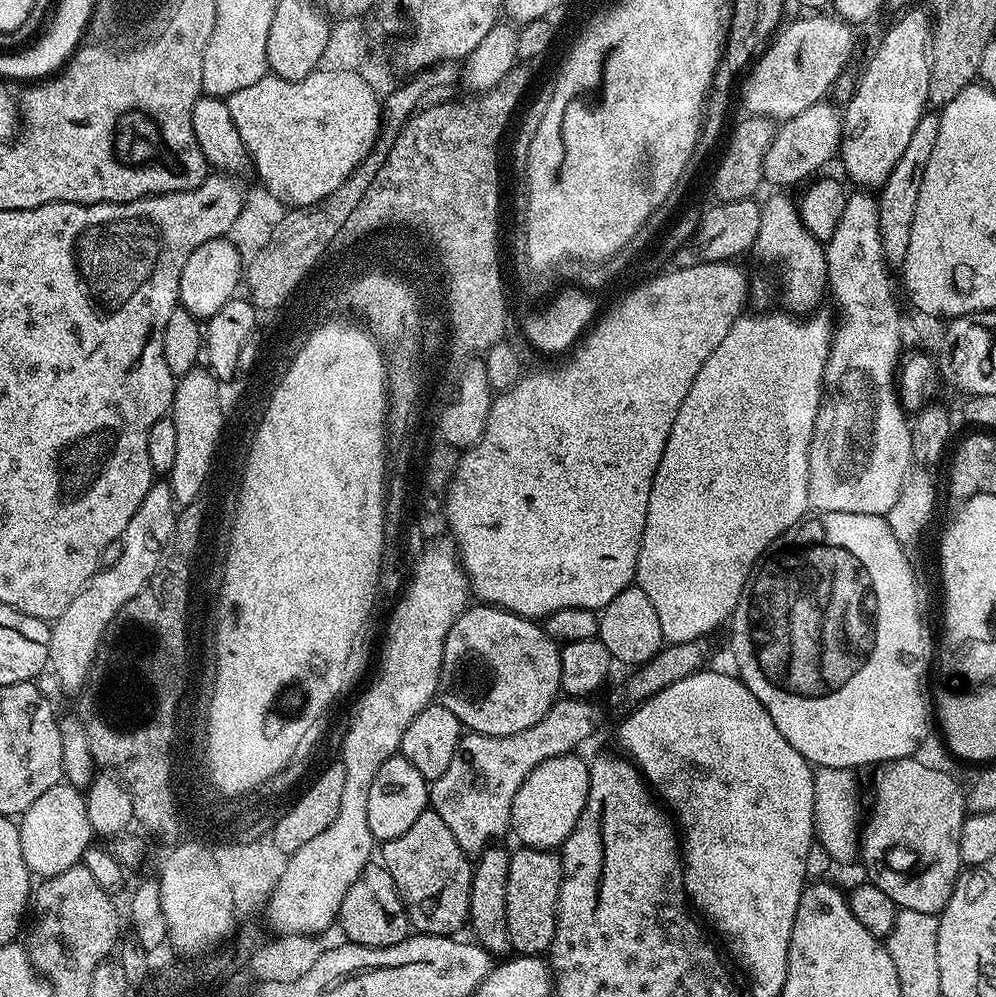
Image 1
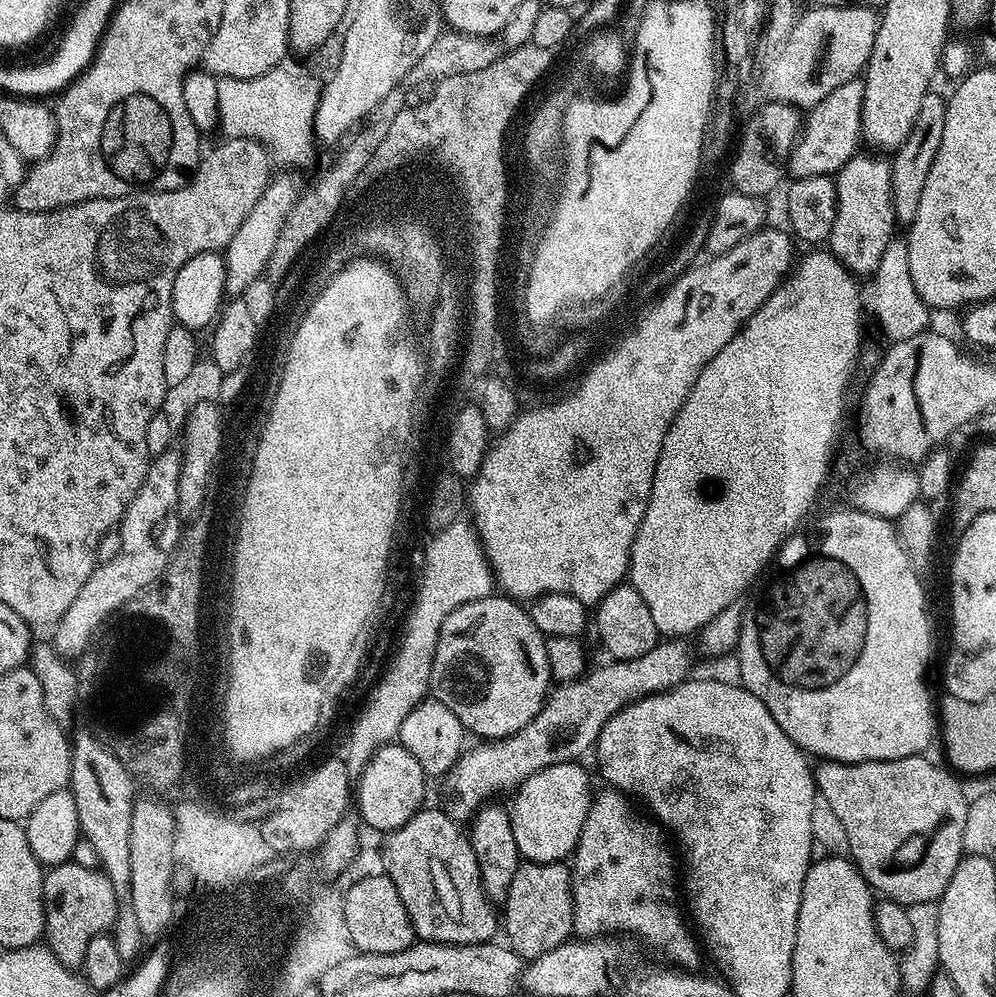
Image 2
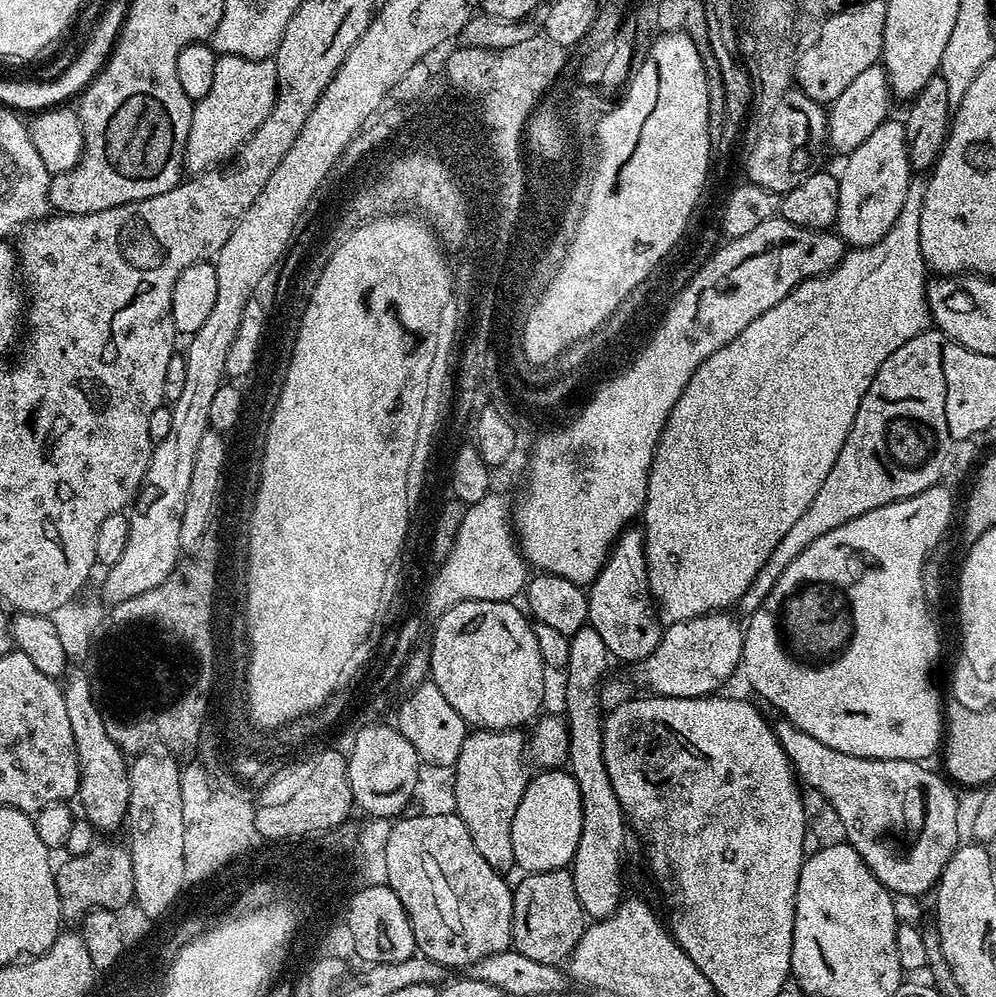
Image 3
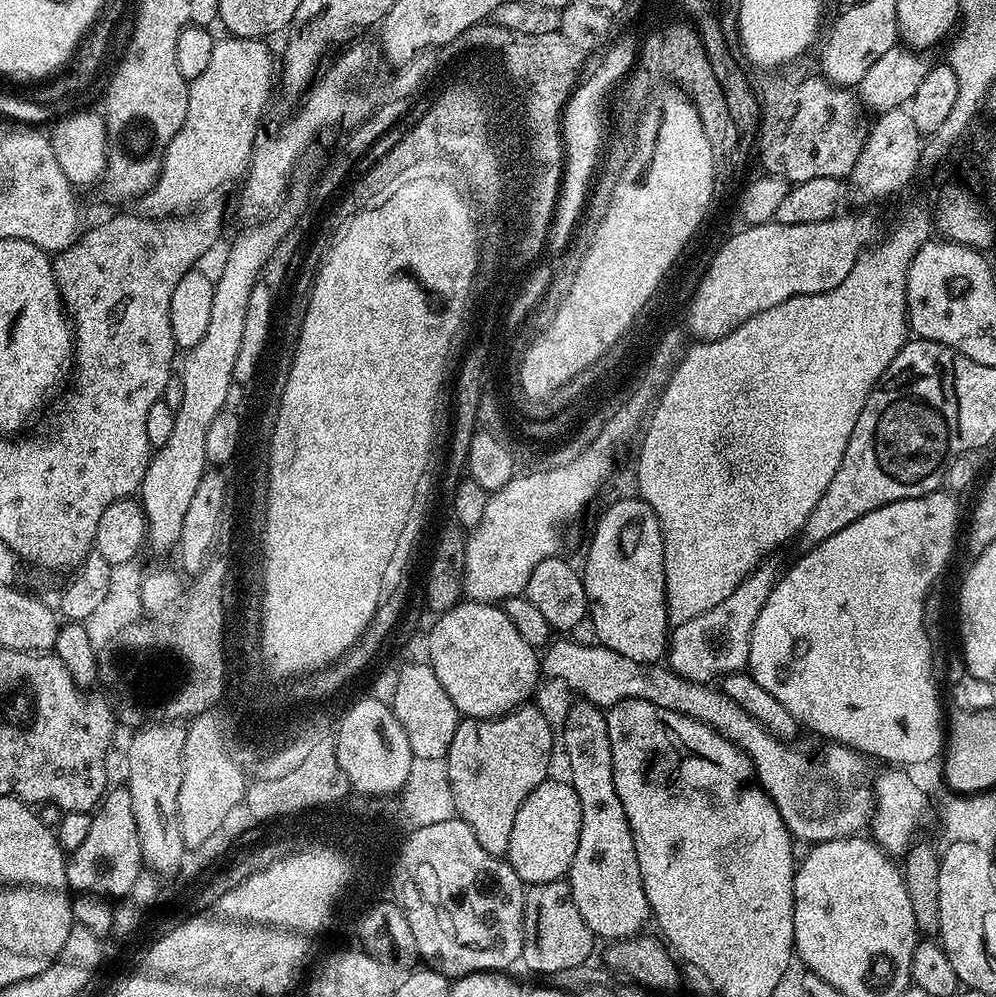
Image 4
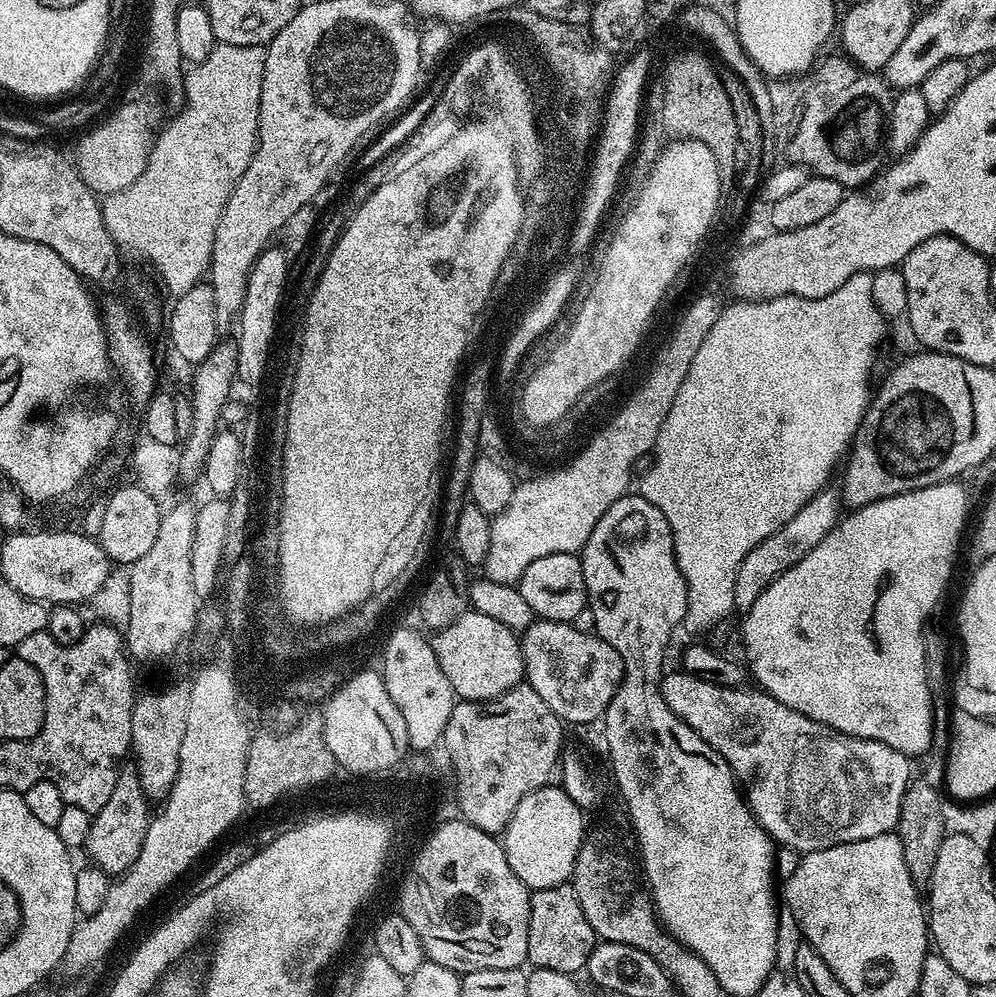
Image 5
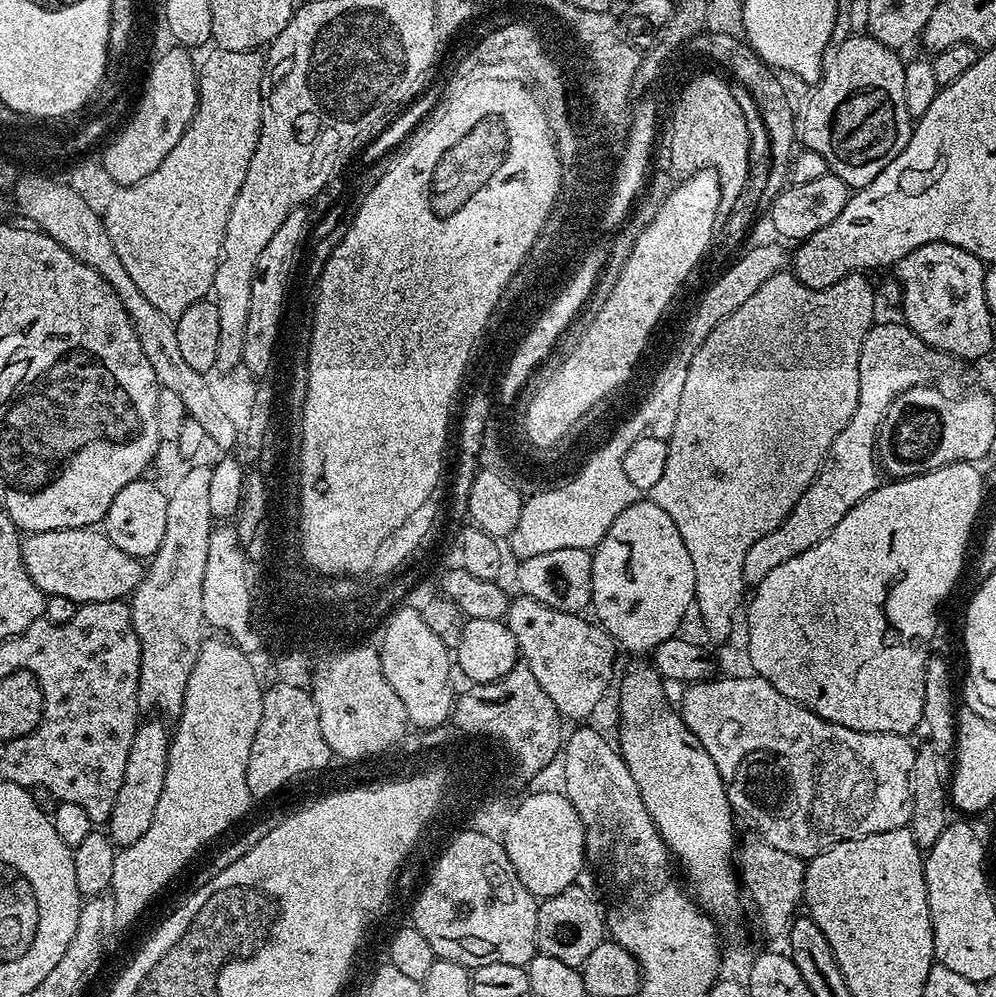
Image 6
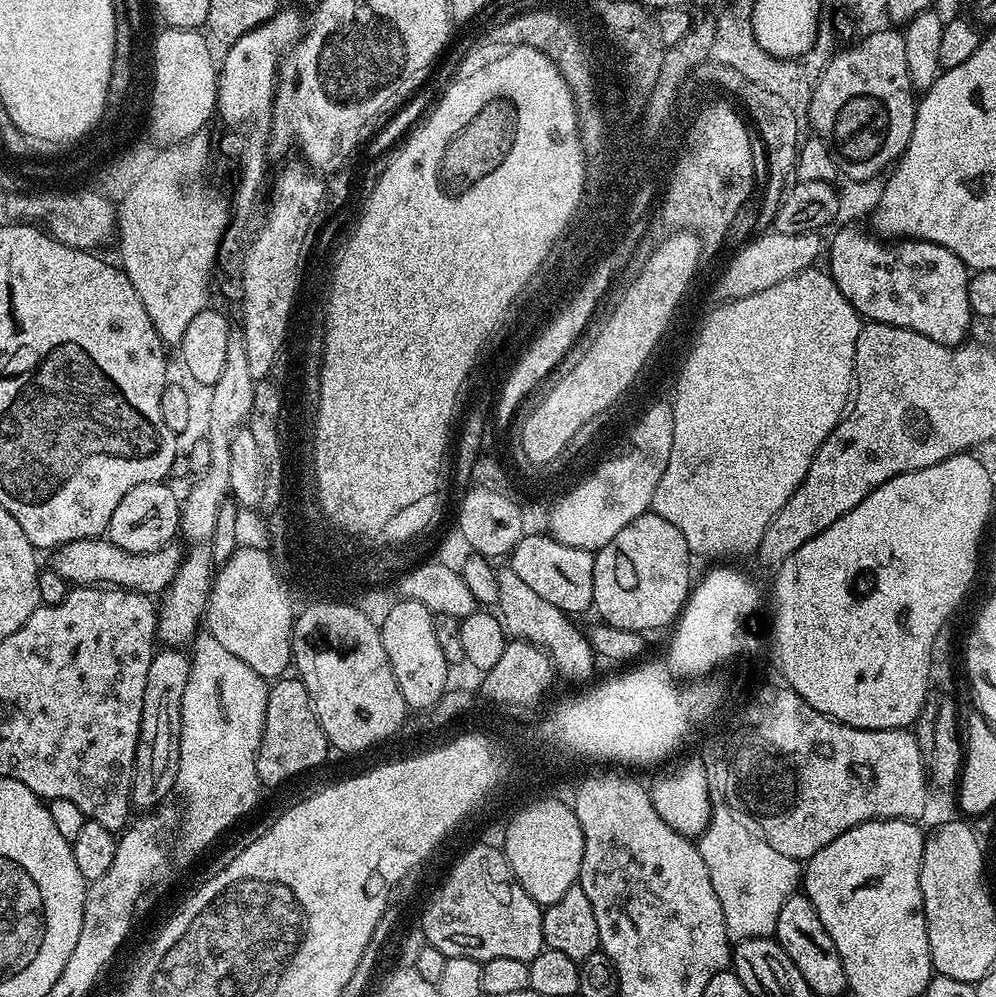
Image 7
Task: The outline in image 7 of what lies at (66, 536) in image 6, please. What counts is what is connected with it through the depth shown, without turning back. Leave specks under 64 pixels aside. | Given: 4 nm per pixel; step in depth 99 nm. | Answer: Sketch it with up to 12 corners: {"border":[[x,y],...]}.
{"border":[[107,538],[64,544],[51,571],[72,586],[159,597],[180,568],[173,542],[131,552]]}

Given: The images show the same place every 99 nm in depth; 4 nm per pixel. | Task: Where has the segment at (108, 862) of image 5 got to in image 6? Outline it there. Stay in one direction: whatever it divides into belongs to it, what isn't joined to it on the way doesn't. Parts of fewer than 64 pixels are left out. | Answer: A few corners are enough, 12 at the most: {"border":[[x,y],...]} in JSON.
{"border":[[145,719],[130,742],[122,790],[106,825],[116,846],[154,822],[170,728]]}

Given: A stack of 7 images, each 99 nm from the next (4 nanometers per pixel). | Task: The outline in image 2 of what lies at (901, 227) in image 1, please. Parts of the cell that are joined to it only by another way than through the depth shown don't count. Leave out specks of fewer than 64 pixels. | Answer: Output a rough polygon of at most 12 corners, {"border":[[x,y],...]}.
{"border":[[930,90],[914,130],[891,157],[897,225],[918,202],[946,127],[947,99]]}

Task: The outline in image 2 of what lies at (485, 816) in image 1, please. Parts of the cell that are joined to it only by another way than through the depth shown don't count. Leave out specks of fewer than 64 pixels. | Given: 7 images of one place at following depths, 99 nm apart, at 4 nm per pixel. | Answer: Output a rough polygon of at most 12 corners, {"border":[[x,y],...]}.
{"border":[[692,652],[646,654],[549,691],[503,740],[465,747],[439,781],[471,821],[530,774],[571,764],[636,700],[689,679]]}

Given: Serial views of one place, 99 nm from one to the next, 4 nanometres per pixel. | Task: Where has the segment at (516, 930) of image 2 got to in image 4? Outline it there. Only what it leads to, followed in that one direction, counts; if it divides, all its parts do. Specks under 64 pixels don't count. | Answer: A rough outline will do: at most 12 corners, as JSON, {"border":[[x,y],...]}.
{"border":[[567,879],[527,885],[522,964],[541,977],[593,959]]}

